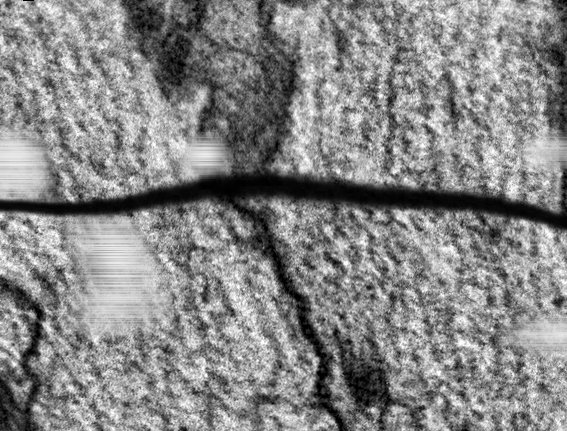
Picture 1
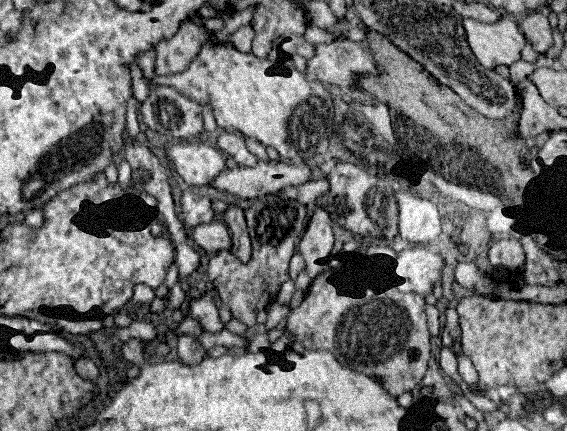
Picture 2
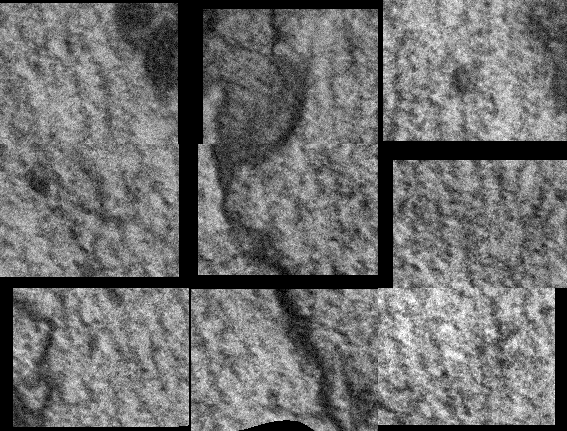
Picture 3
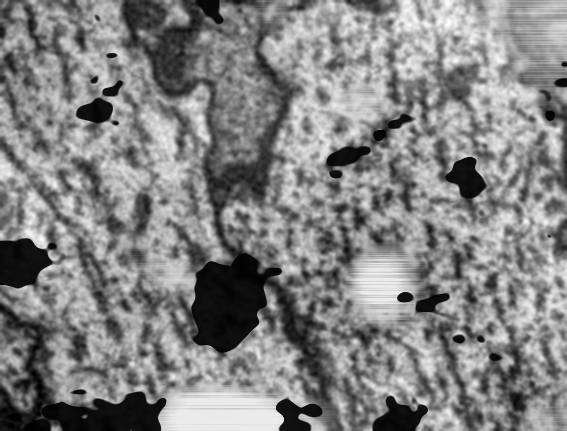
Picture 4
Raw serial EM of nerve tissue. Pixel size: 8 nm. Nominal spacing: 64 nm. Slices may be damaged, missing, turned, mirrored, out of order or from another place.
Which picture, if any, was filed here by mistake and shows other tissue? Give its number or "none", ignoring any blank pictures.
2

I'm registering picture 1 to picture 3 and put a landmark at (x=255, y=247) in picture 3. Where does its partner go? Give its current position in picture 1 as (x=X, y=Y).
(x=248, y=231)

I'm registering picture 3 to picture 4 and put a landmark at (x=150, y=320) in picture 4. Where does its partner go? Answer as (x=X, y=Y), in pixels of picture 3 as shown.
(x=162, y=316)

